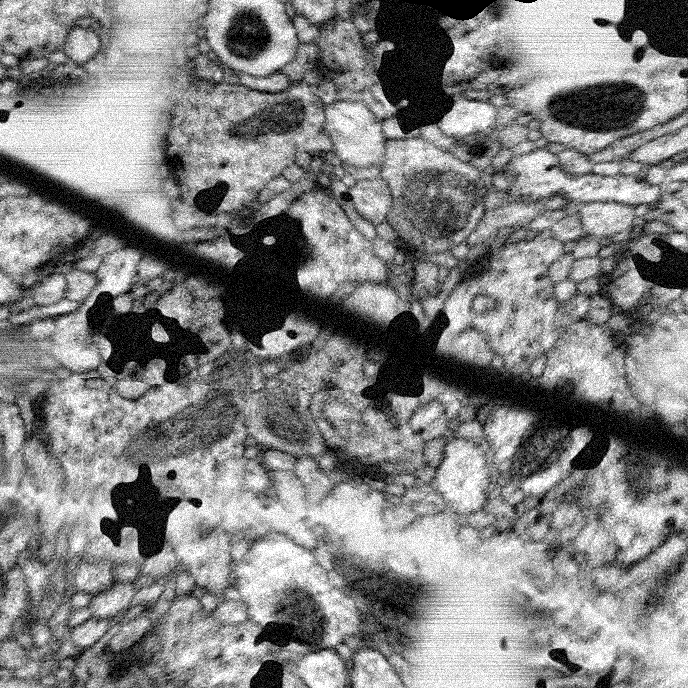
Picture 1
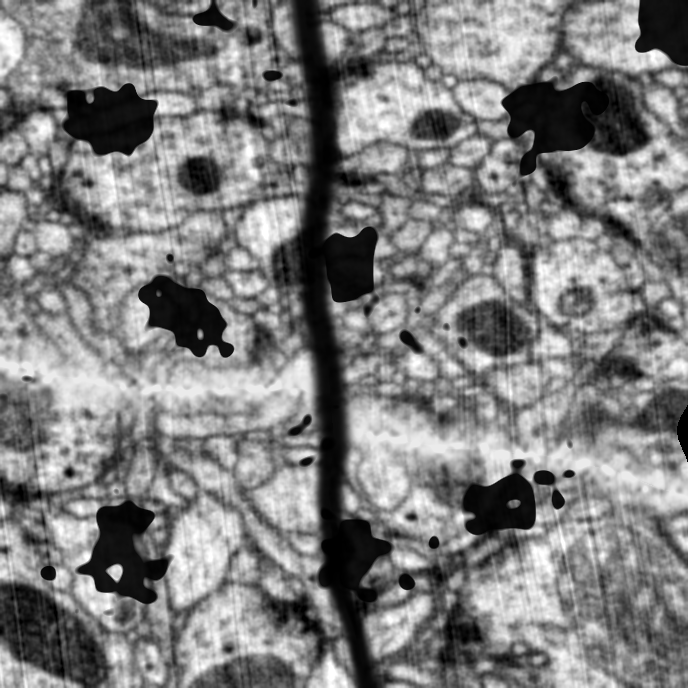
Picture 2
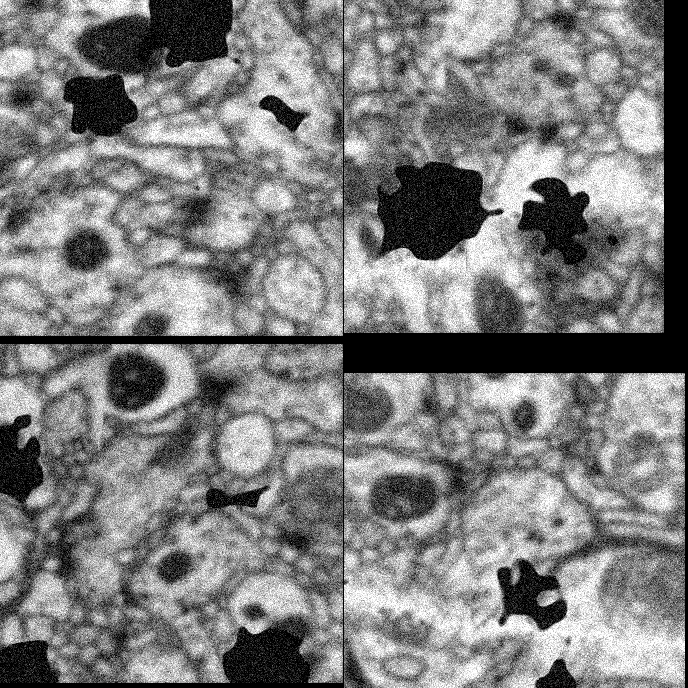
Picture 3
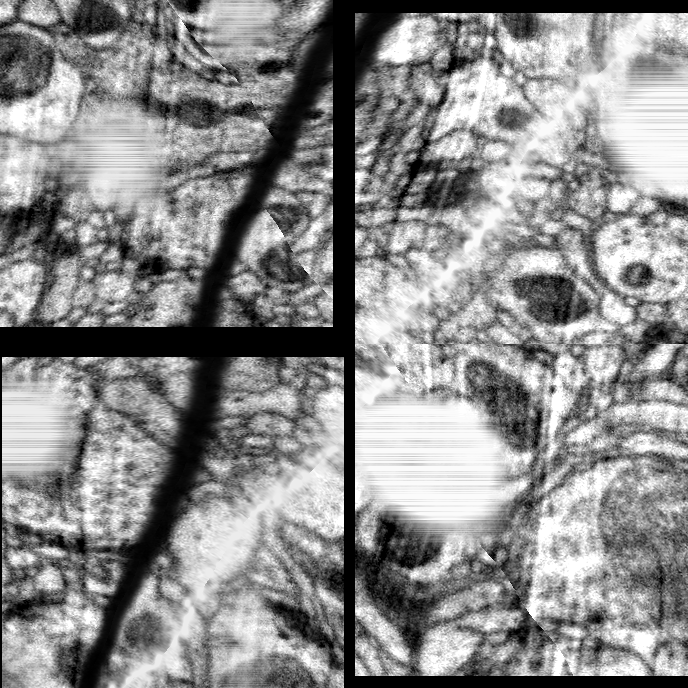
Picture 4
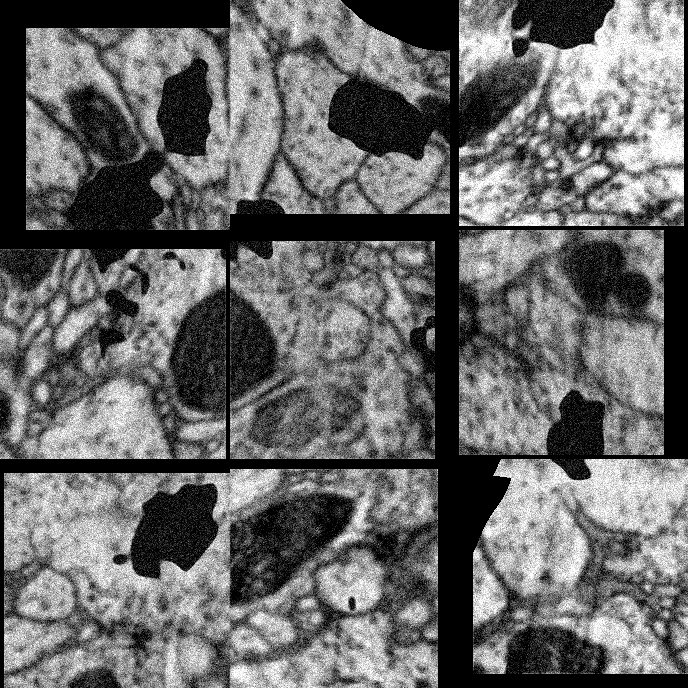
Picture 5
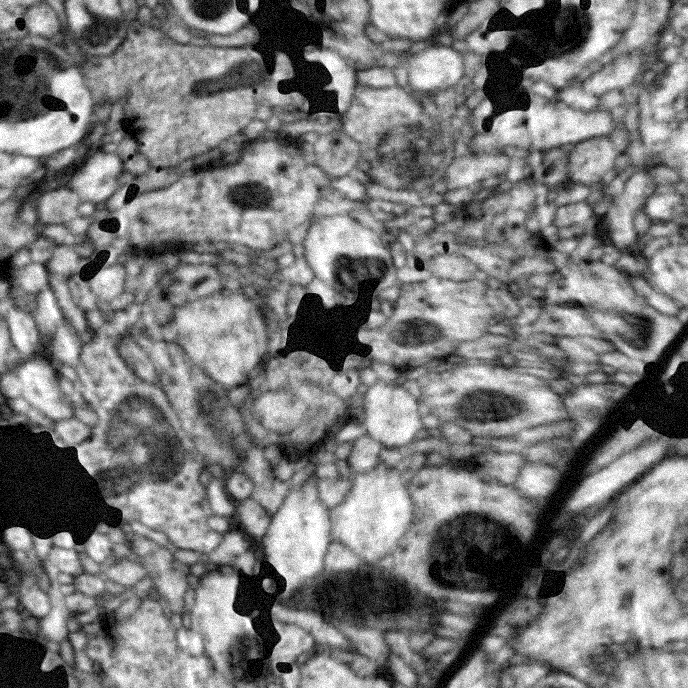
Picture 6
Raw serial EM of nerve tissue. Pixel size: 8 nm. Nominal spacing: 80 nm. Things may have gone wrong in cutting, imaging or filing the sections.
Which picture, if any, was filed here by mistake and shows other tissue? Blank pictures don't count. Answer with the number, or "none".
5

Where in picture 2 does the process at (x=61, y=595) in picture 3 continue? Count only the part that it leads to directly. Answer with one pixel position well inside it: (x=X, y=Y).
(x=39, y=128)

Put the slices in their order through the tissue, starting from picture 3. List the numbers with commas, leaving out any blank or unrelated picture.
3, 1, 6, 4, 2

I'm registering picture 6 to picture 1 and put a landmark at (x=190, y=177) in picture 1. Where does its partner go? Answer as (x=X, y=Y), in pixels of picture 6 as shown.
(x=151, y=136)

